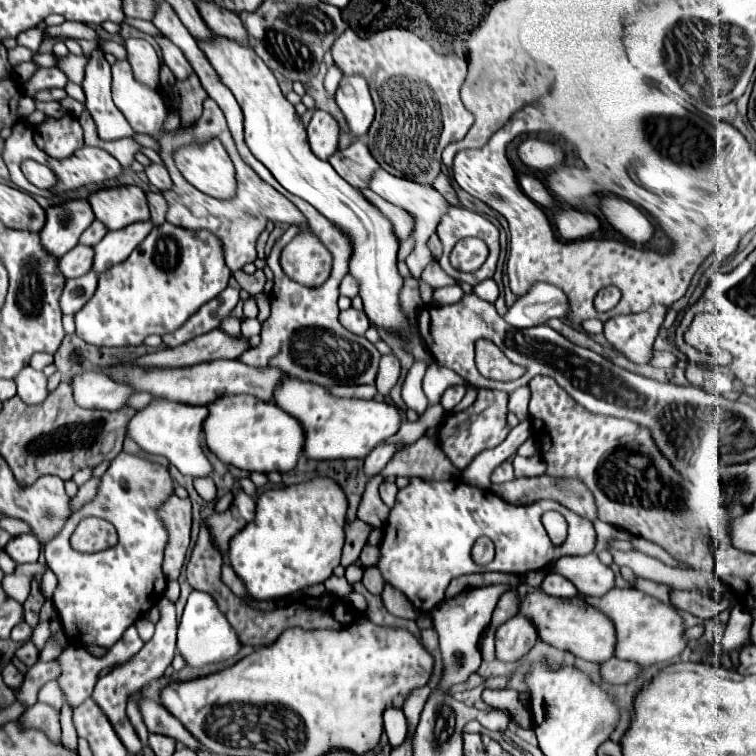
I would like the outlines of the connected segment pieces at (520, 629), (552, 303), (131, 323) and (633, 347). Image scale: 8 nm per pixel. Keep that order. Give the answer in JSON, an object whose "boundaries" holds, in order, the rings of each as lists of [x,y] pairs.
{"boundaries":[[[[513,616],[505,624],[497,628],[495,646],[497,660],[501,662],[517,662],[521,660],[537,642],[537,630],[525,616]]],[[[545,282],[535,284],[531,292],[521,296],[503,316],[515,328],[531,328],[545,324],[549,318],[567,318],[567,300],[559,288]]],[[[169,222],[155,226],[151,234],[133,250],[133,254],[99,276],[95,296],[75,314],[77,336],[93,346],[139,346],[151,334],[175,332],[183,322],[189,320],[205,302],[213,300],[229,284],[231,270],[223,260],[221,240],[205,230],[185,230]]],[[[655,304],[649,312],[617,316],[605,322],[607,342],[633,364],[649,364],[653,358],[653,342],[669,308]]]]}

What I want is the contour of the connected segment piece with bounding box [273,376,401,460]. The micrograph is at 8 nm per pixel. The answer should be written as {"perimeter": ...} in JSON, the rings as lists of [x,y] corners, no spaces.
{"perimeter":[[[287,376],[283,386],[273,392],[273,402],[299,420],[305,430],[303,454],[313,460],[365,458],[375,446],[393,436],[401,424],[397,408],[387,402],[329,396],[329,390],[321,388],[319,384],[309,384],[291,376]]]}

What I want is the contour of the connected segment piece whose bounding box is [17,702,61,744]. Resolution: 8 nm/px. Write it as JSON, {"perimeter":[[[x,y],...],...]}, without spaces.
{"perimeter":[[[37,702],[17,718],[17,724],[21,724],[21,728],[41,728],[41,732],[45,732],[45,736],[49,736],[55,744],[61,740],[59,714],[55,714],[55,710],[47,704]]]}

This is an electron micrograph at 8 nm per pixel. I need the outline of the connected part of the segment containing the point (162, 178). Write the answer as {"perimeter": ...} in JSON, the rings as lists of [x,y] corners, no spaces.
{"perimeter":[[[151,164],[145,168],[145,174],[149,178],[149,182],[159,188],[161,192],[163,190],[171,190],[171,178],[169,178],[169,172],[161,166],[161,164]]]}

